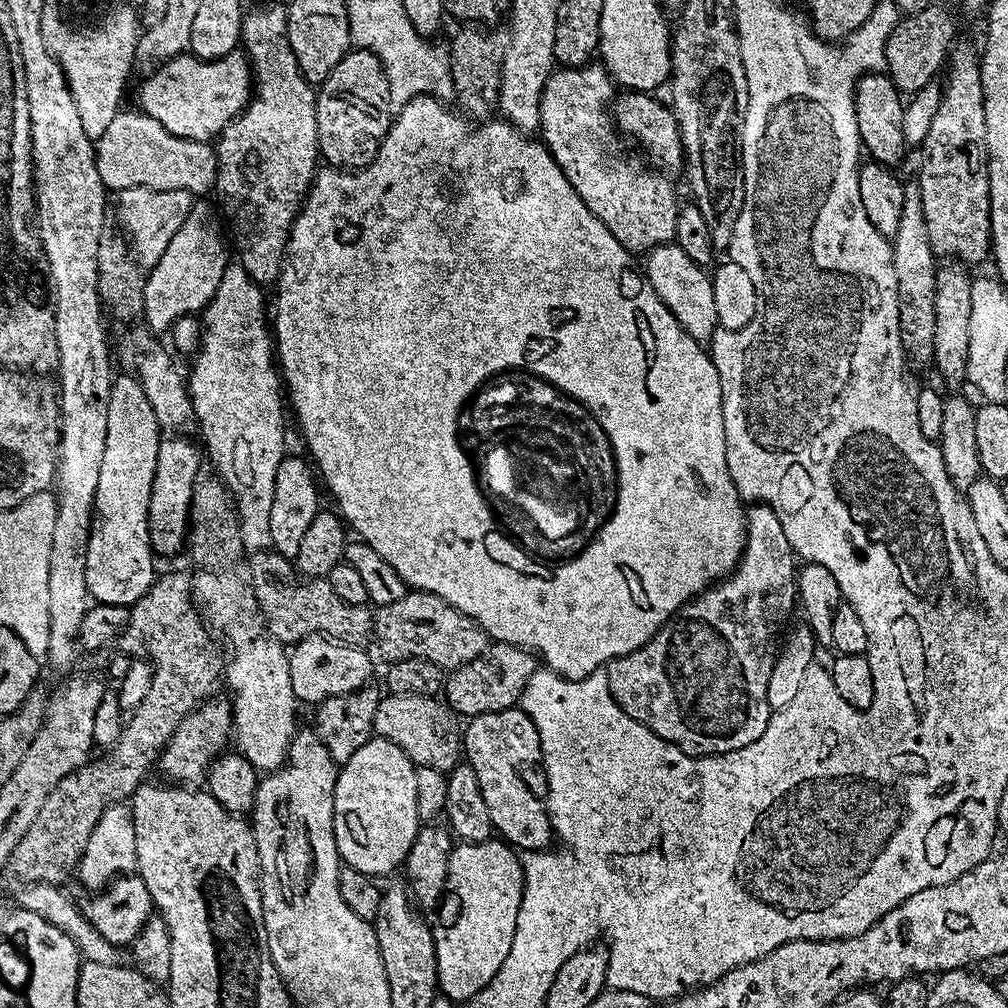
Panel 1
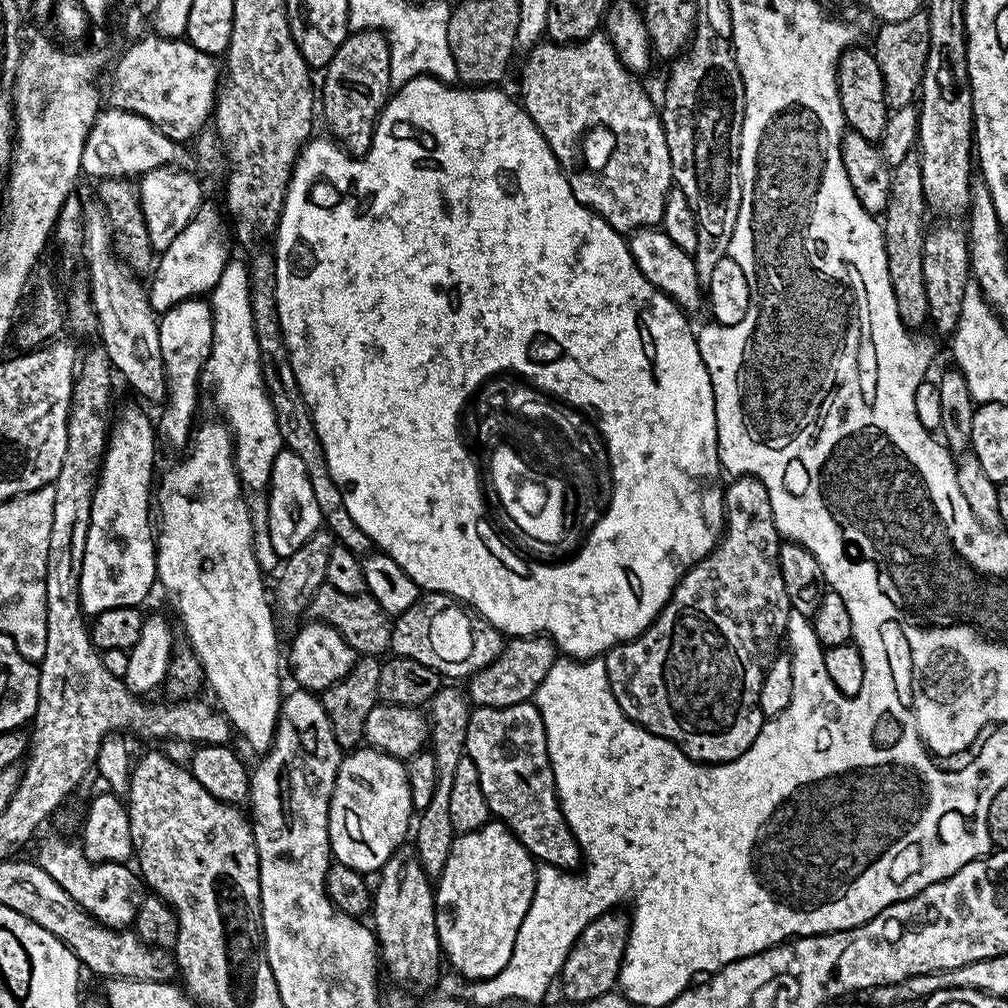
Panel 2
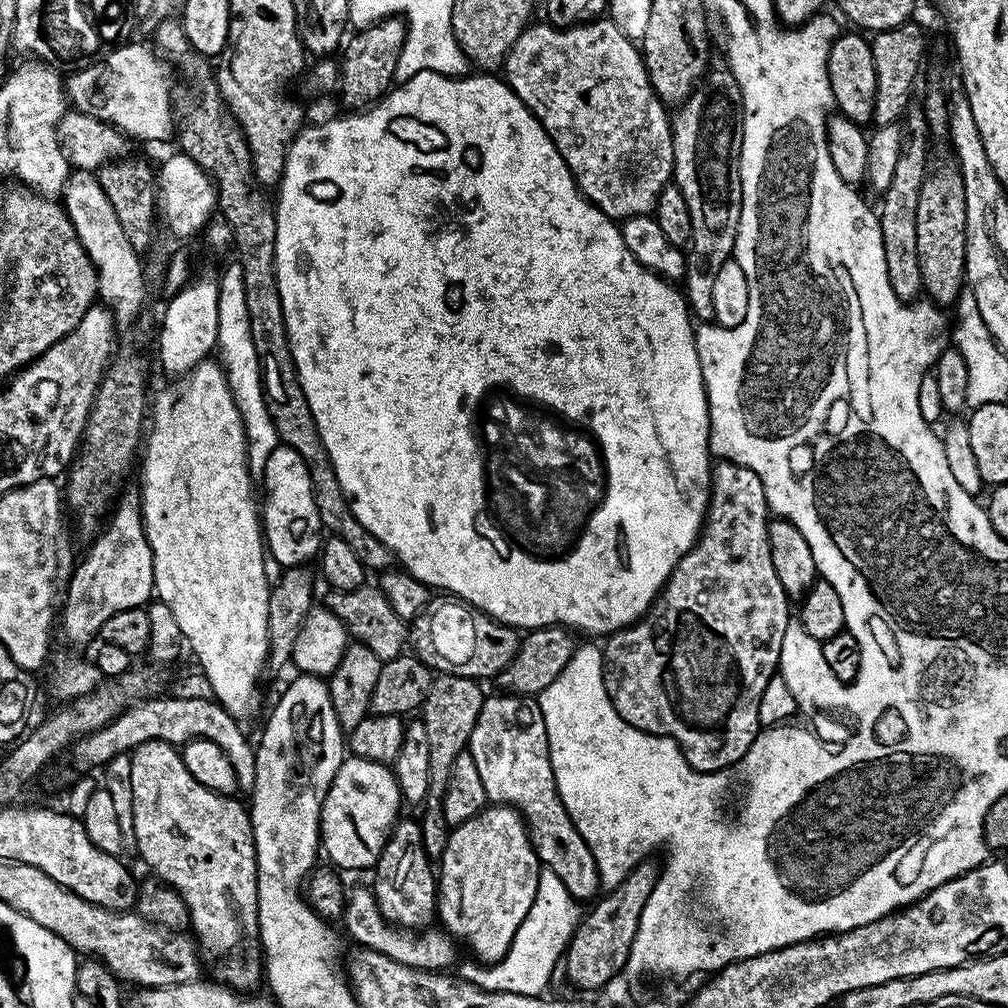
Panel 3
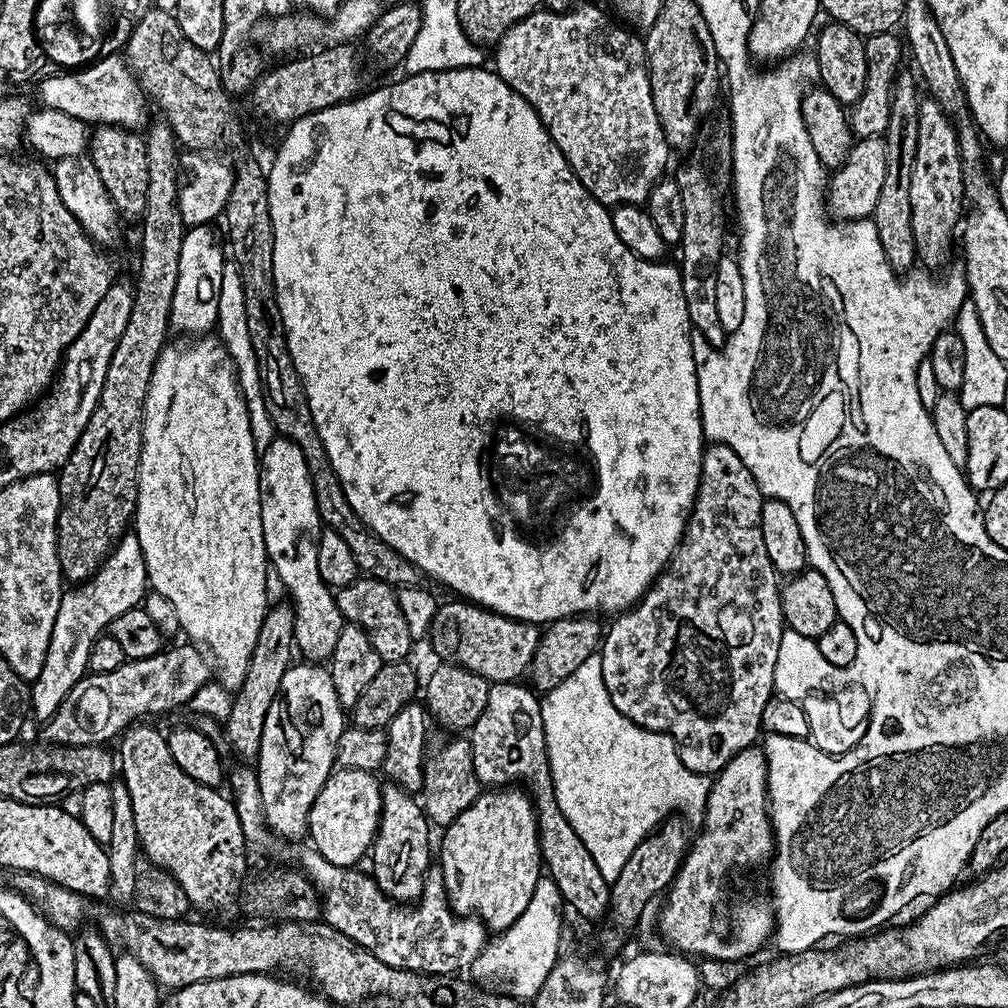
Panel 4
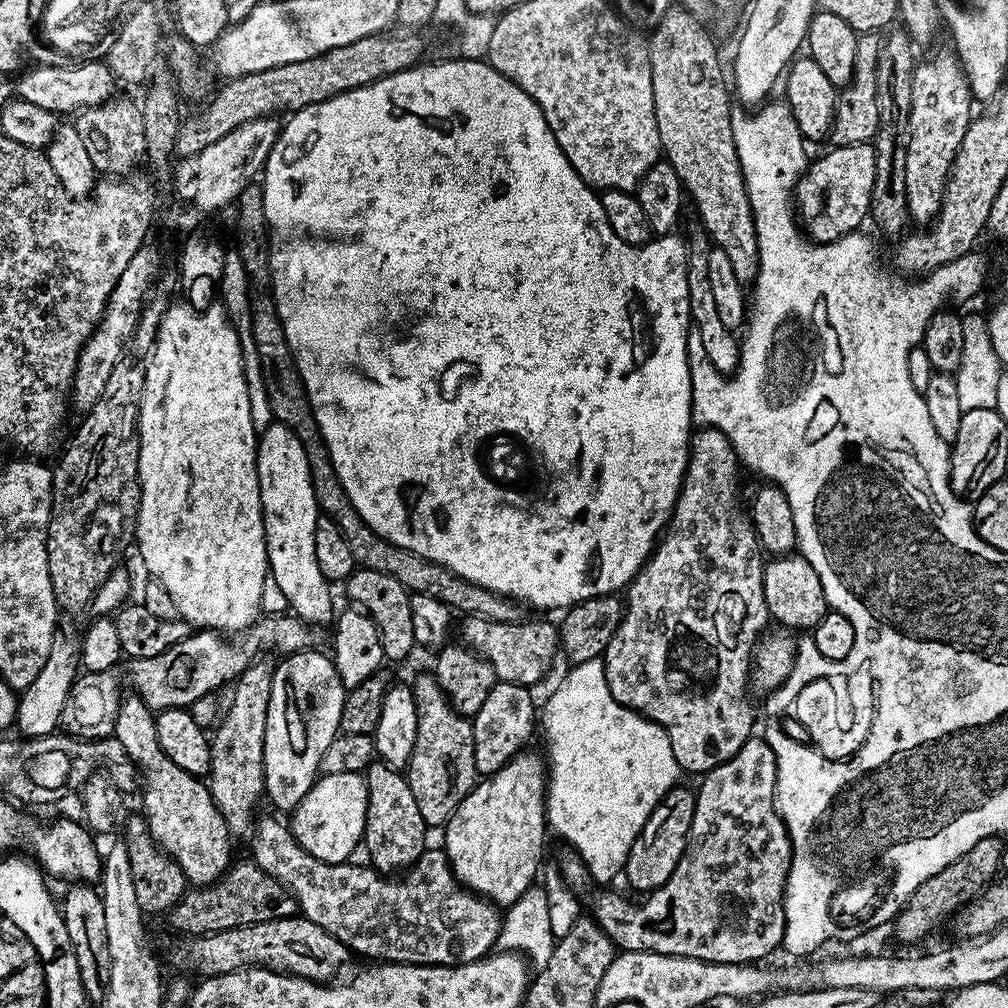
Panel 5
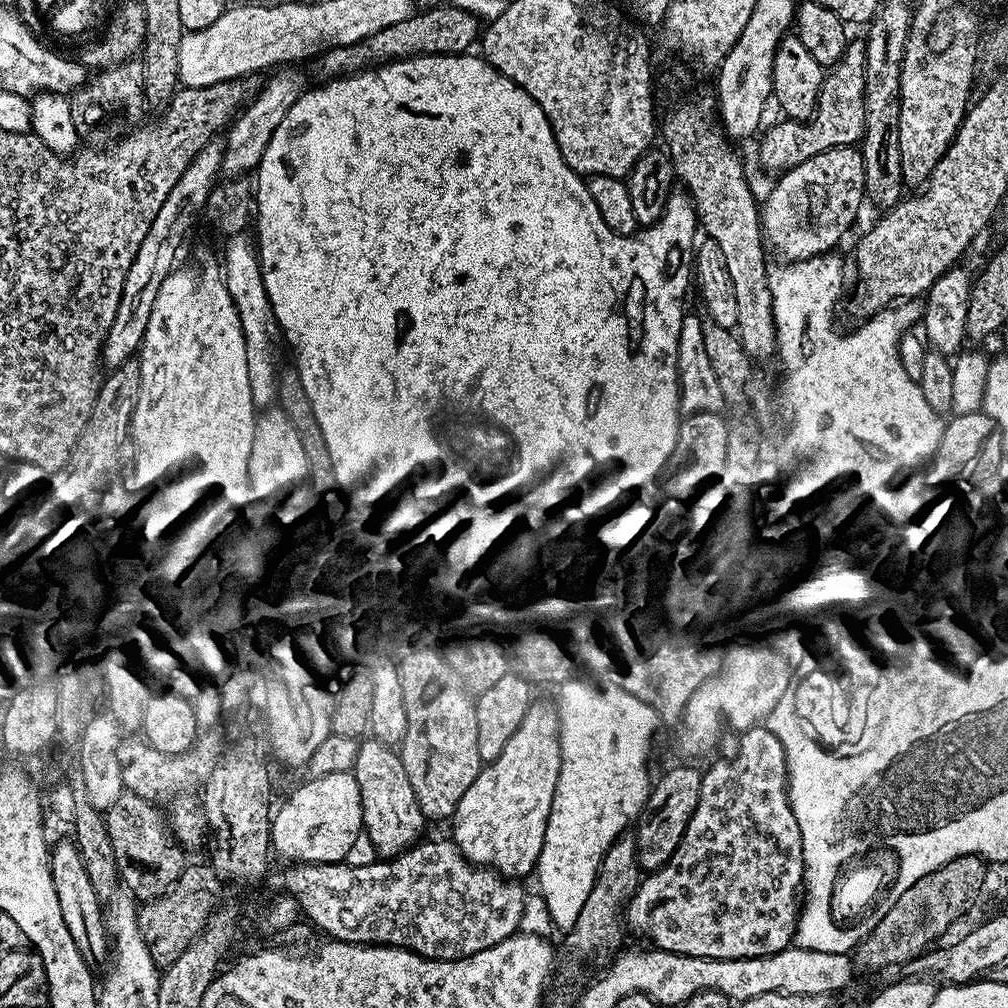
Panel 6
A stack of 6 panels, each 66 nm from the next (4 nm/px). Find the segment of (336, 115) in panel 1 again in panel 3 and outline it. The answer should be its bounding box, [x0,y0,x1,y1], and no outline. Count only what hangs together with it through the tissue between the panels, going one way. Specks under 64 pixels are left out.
[338,18,406,109]

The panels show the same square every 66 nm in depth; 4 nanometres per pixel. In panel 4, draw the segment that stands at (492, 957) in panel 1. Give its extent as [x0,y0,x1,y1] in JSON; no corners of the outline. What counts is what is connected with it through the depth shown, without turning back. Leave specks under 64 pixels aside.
[438,786,542,934]

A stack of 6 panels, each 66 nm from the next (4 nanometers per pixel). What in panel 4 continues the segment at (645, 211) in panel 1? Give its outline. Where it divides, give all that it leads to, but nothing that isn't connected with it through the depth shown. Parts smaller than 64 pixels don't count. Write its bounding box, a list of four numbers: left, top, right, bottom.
[494,2,670,206]

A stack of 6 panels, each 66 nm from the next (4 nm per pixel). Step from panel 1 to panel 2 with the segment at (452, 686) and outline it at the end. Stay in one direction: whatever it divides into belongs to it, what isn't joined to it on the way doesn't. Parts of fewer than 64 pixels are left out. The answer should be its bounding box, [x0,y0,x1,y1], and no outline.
[466,636,558,708]

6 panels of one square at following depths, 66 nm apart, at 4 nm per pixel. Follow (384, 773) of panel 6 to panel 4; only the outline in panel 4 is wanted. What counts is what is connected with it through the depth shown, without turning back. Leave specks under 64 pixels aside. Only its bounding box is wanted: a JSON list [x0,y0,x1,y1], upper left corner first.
[370,782,434,902]

